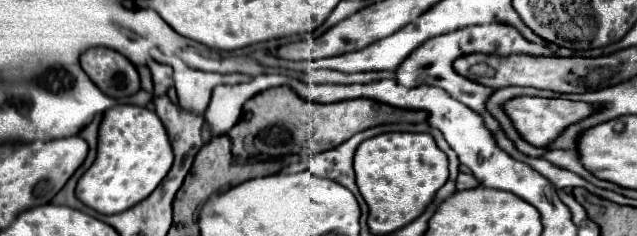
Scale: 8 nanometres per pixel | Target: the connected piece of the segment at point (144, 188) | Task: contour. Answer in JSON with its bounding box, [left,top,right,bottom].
[76,105,174,215]

